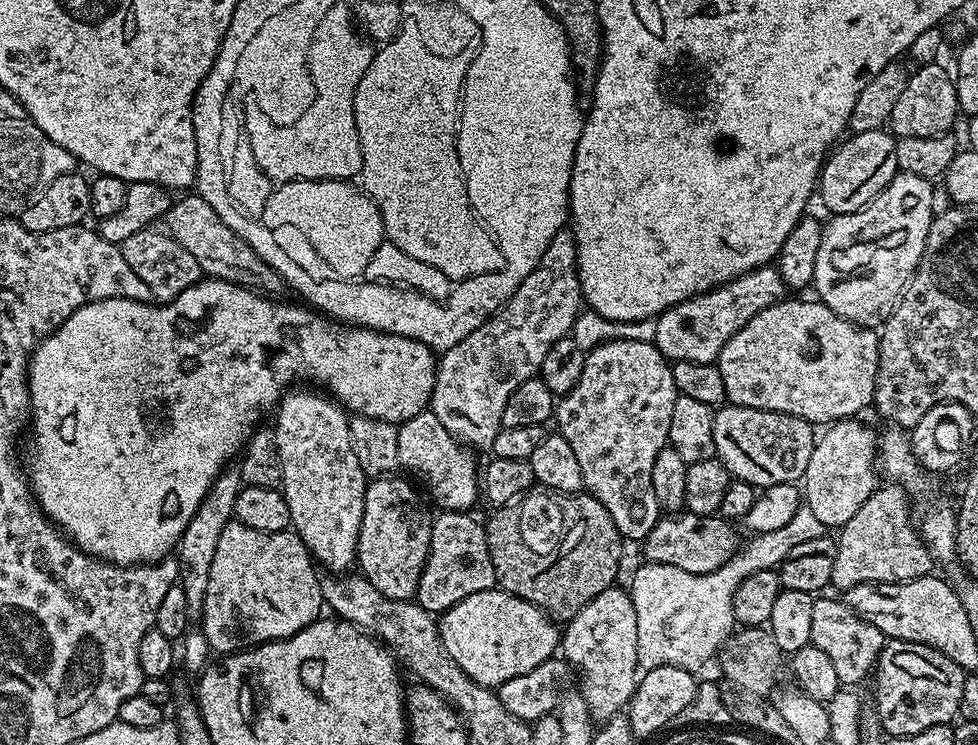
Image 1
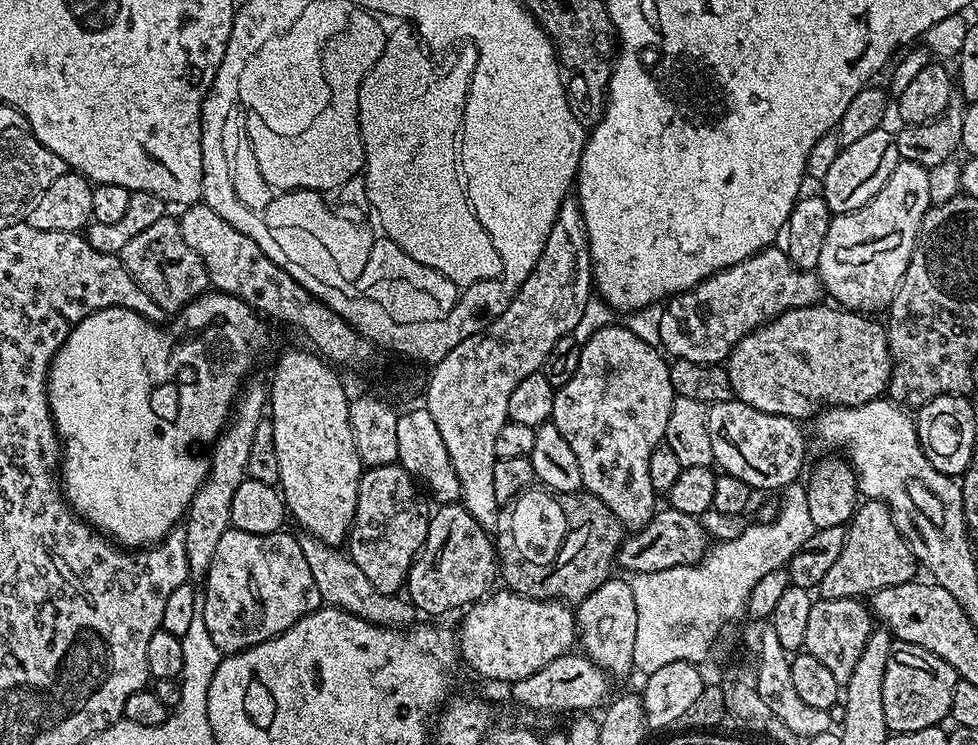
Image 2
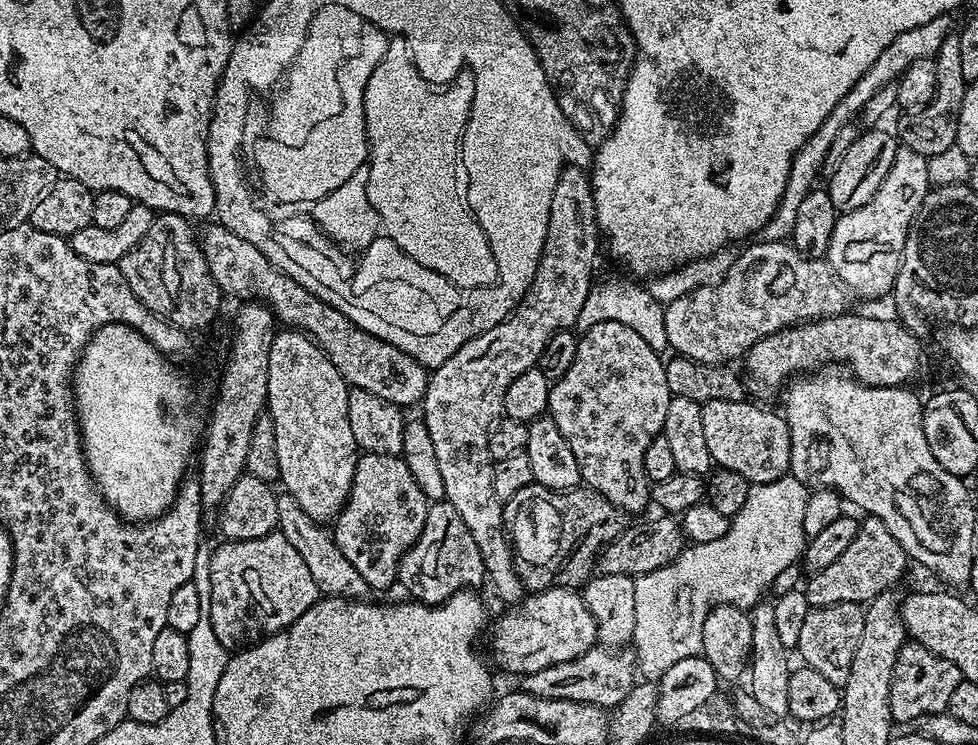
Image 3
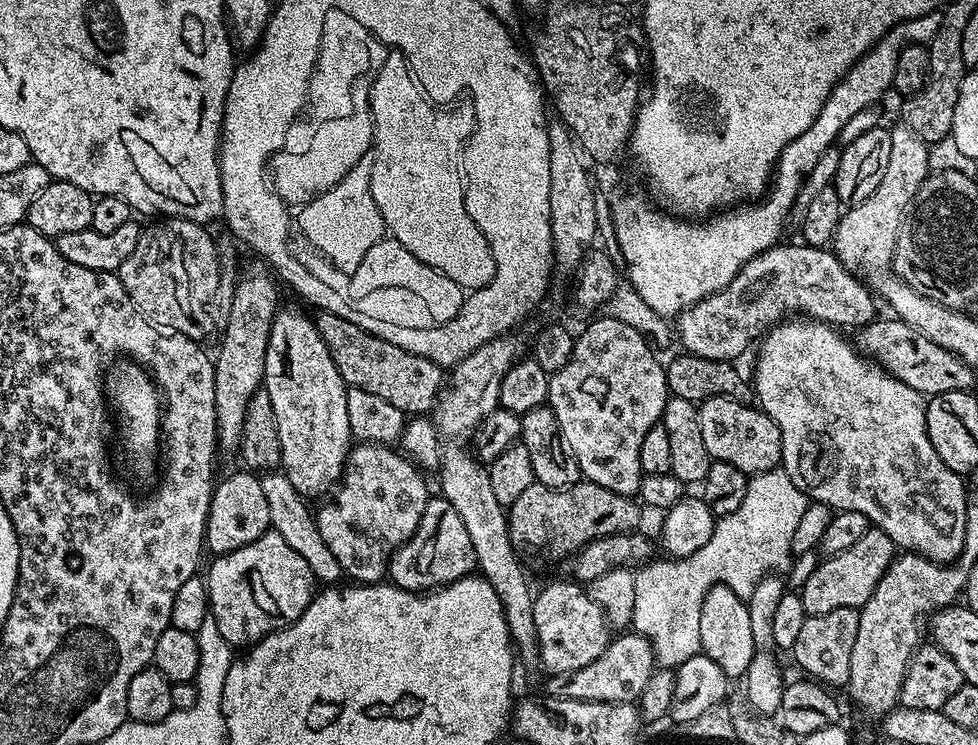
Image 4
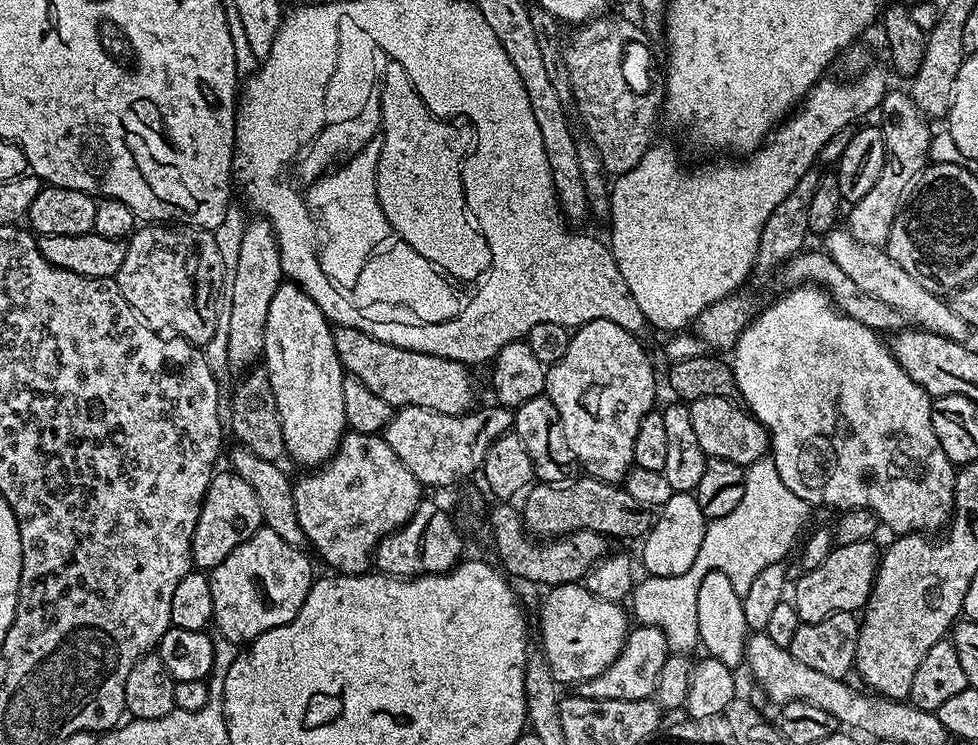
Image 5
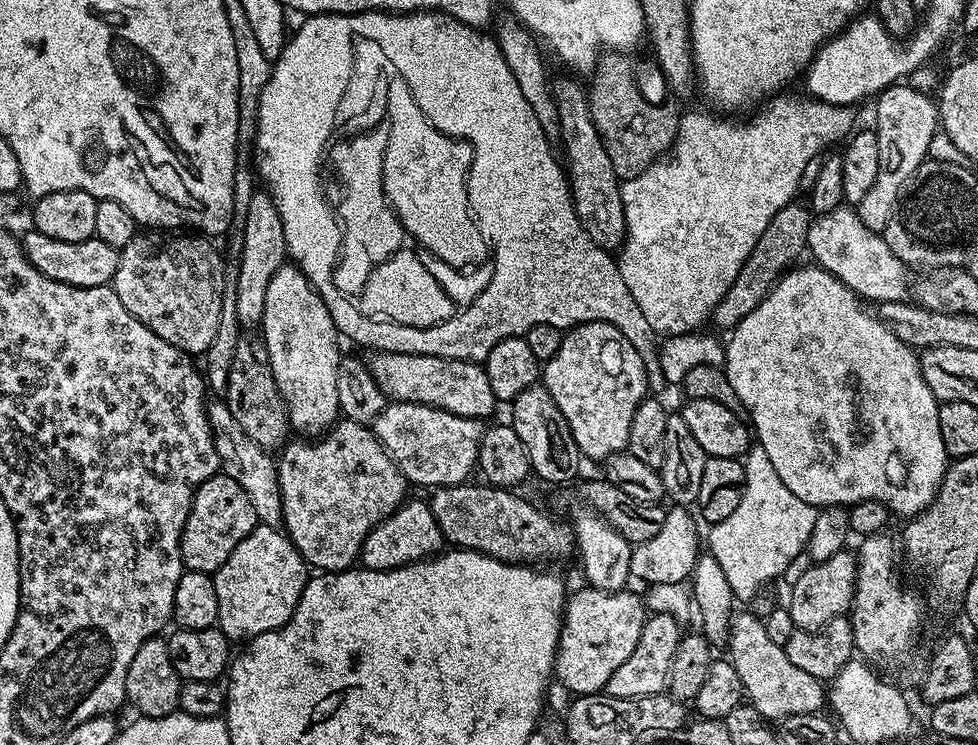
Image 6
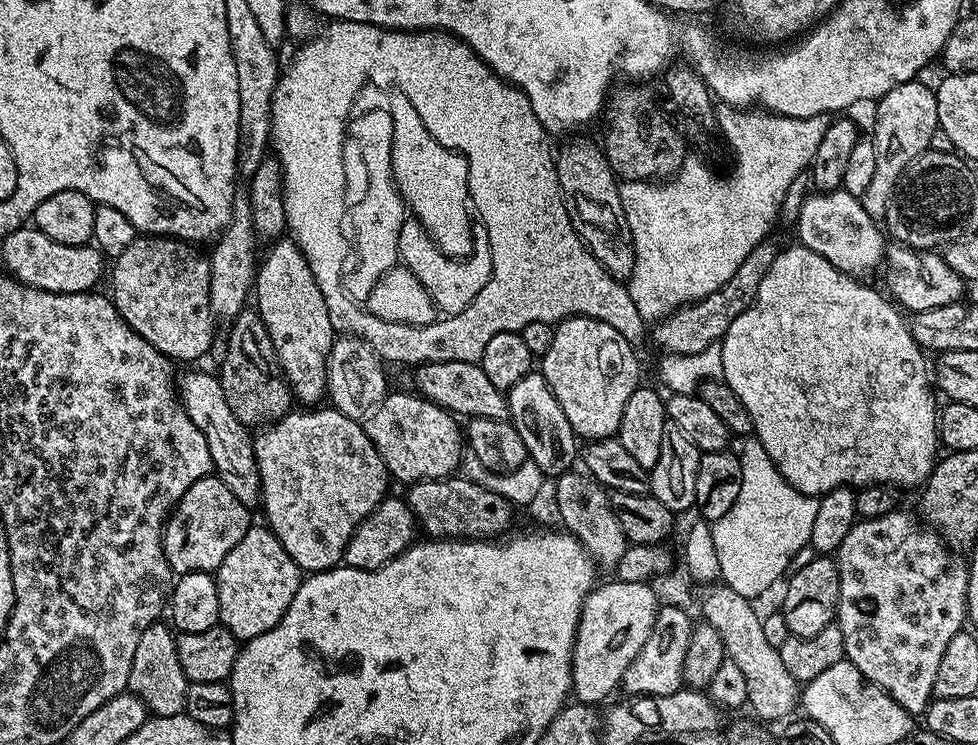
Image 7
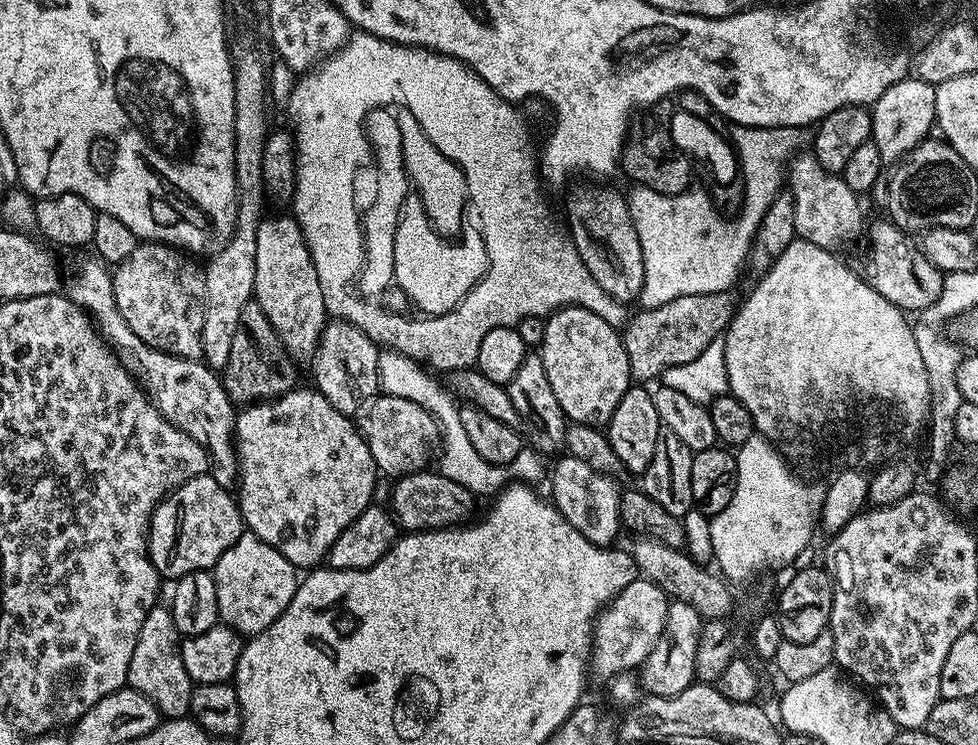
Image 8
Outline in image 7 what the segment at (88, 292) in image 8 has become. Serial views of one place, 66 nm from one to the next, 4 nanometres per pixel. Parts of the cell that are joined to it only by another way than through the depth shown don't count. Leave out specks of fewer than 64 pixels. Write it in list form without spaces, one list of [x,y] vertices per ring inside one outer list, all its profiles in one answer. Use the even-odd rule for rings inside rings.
[[[188,372],[178,380],[178,399],[184,405],[186,414],[198,430],[206,438],[206,446],[210,446],[210,458],[215,475],[220,477],[234,498],[252,510],[260,504],[260,477],[256,474],[256,449],[249,429],[238,418],[234,418],[234,410],[226,402],[226,394],[222,394],[219,375],[208,372]]]

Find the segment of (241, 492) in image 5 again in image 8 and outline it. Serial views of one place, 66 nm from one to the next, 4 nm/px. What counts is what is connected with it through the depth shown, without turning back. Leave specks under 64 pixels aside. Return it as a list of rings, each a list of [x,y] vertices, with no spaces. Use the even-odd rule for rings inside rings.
[[[211,474],[190,478],[161,500],[148,523],[148,557],[162,578],[175,582],[191,572],[215,568],[218,558],[238,542],[246,529],[237,497]]]

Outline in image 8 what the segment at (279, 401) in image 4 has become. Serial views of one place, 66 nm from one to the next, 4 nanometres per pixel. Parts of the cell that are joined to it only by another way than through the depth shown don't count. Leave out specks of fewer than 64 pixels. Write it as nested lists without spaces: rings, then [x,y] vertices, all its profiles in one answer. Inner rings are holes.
[[[265,215],[258,226],[258,254],[254,254],[254,302],[262,306],[262,314],[270,318],[270,326],[278,334],[282,346],[297,362],[307,361],[315,356],[320,344],[320,335],[330,317],[326,310],[326,302],[322,298],[322,286],[318,283],[318,270],[314,270],[314,258],[310,258],[308,243],[300,229],[295,215]]]

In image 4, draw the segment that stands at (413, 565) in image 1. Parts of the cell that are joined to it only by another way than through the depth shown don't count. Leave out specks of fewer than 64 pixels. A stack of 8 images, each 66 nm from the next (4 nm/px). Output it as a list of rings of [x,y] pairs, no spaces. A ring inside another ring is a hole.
[[[360,442],[349,452],[344,472],[334,491],[323,501],[325,504],[314,512],[318,534],[322,534],[322,542],[326,542],[334,558],[338,558],[341,573],[345,577],[348,576],[357,584],[379,584],[388,576],[388,561],[412,537],[414,530],[418,530],[418,522],[422,522],[422,510],[426,510],[428,505],[430,493],[423,474],[407,455],[387,444]]]

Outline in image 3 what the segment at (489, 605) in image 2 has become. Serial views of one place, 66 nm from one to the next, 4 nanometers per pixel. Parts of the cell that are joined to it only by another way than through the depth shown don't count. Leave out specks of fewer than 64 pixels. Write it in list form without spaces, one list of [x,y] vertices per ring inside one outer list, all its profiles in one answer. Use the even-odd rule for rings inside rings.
[[[548,588],[544,592],[525,595],[518,605],[518,610],[504,611],[508,612],[502,613],[492,628],[492,656],[508,672],[527,674],[546,670],[546,666],[554,666],[558,662],[570,662],[597,647],[596,623],[579,591],[571,588]]]

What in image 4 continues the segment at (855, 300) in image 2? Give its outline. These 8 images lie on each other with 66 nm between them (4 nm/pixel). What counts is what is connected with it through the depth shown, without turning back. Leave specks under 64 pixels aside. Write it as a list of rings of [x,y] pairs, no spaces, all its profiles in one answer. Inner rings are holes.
[[[903,126],[893,127],[891,133],[890,162],[886,162],[886,174],[882,174],[882,182],[878,182],[878,187],[875,188],[874,194],[870,194],[870,198],[851,205],[845,211],[836,231],[836,257],[850,271],[857,274],[880,271],[883,273],[891,265],[898,242],[898,230],[912,207],[912,199],[916,197],[922,182],[930,174],[929,145],[924,144],[922,138],[918,138],[918,134]]]

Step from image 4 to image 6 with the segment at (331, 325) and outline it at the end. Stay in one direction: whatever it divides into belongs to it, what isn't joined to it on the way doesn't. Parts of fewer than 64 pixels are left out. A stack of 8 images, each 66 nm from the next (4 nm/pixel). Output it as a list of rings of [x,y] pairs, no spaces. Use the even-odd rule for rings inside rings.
[[[372,352],[369,357],[366,363],[370,374],[374,382],[378,382],[378,390],[382,390],[382,394],[389,401],[425,404],[466,418],[488,418],[488,415],[498,407],[494,390],[490,390],[490,378],[486,378],[483,363],[438,358],[430,354]]]

